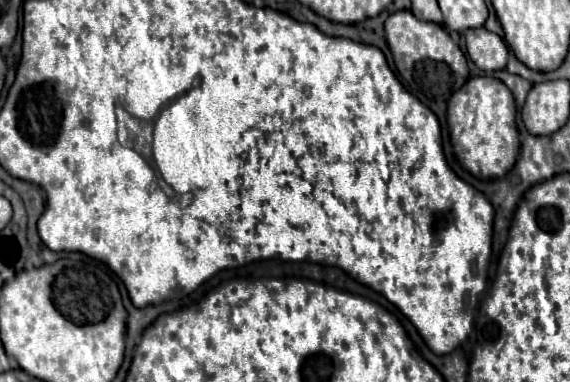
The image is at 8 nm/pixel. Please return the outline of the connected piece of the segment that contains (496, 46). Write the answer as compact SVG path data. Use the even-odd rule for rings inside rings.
M475 28L465 32L465 44L467 44L467 54L473 60L473 64L483 70L483 72L495 72L503 70L507 64L507 46L503 40L485 30L485 28Z

